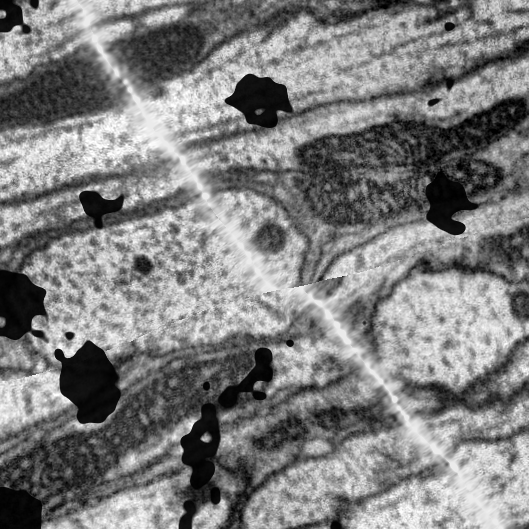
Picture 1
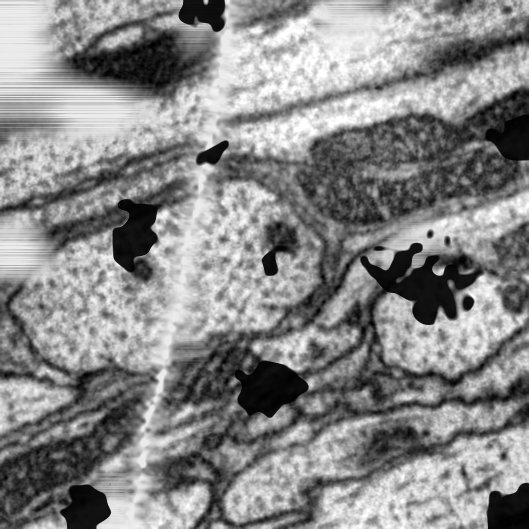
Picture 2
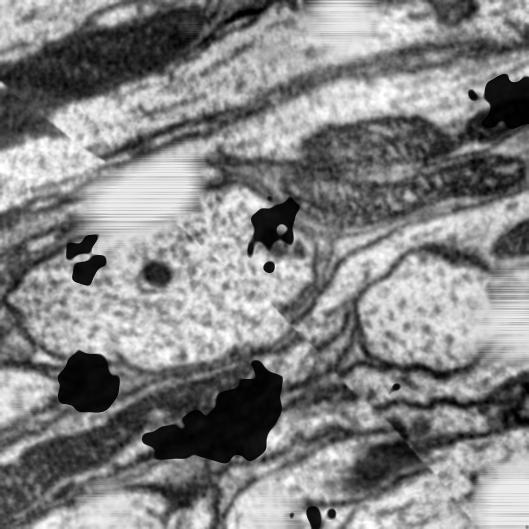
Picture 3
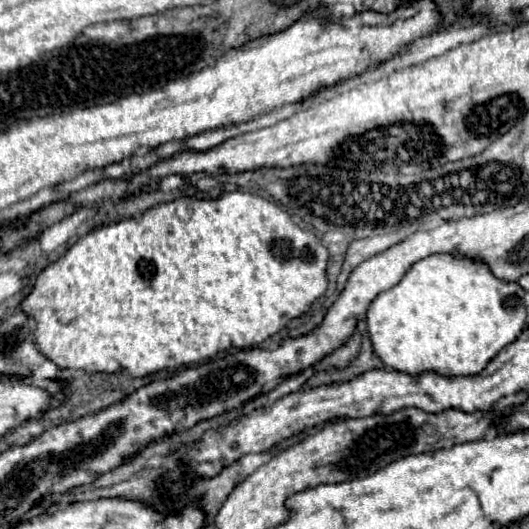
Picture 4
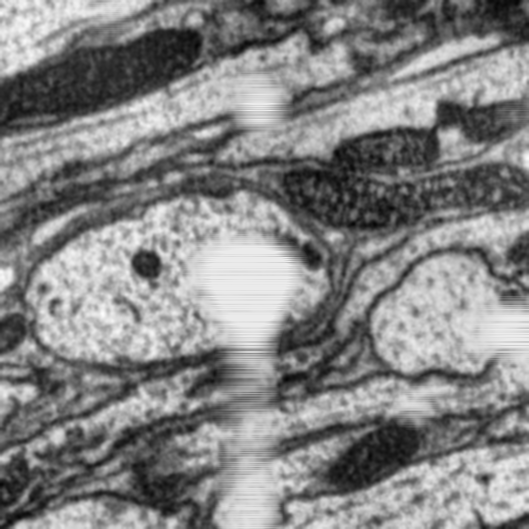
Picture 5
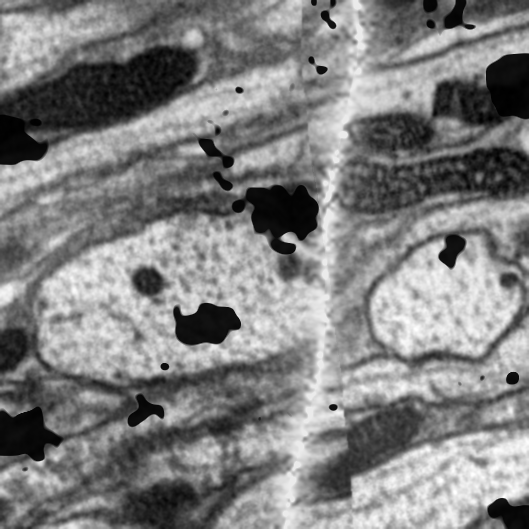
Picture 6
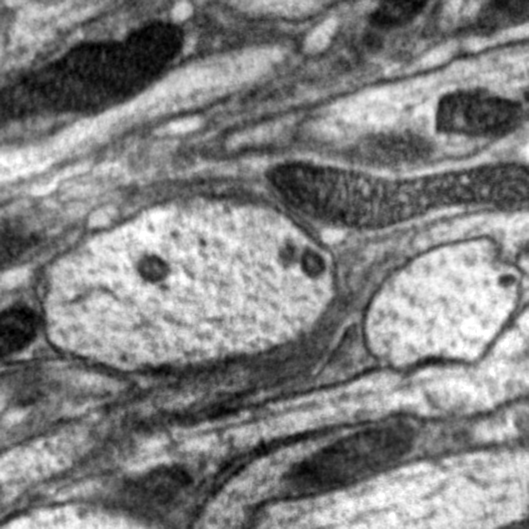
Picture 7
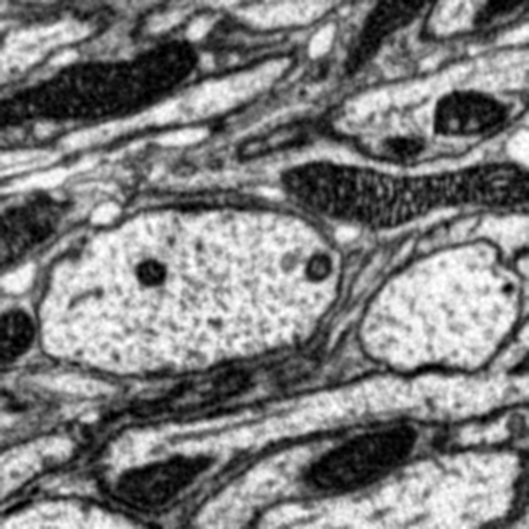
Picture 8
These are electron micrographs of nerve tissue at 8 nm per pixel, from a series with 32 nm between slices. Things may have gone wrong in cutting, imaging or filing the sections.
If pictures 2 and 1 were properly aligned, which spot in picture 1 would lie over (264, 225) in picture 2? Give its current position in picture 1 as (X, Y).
(257, 231)

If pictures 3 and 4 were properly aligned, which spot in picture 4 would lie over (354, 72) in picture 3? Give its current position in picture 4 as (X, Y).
(375, 78)

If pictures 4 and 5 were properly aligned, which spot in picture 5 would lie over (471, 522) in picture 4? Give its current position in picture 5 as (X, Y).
(466, 527)

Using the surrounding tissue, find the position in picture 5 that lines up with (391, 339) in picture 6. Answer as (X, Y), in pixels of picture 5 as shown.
(391, 355)

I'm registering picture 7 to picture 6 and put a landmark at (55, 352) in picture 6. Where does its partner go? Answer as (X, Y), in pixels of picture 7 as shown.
(62, 333)

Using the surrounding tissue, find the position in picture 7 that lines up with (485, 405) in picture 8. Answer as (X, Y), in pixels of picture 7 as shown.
(489, 399)

